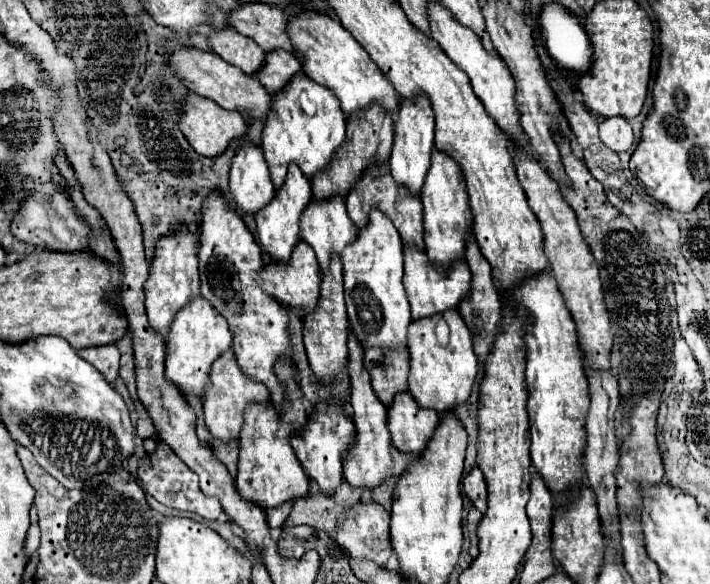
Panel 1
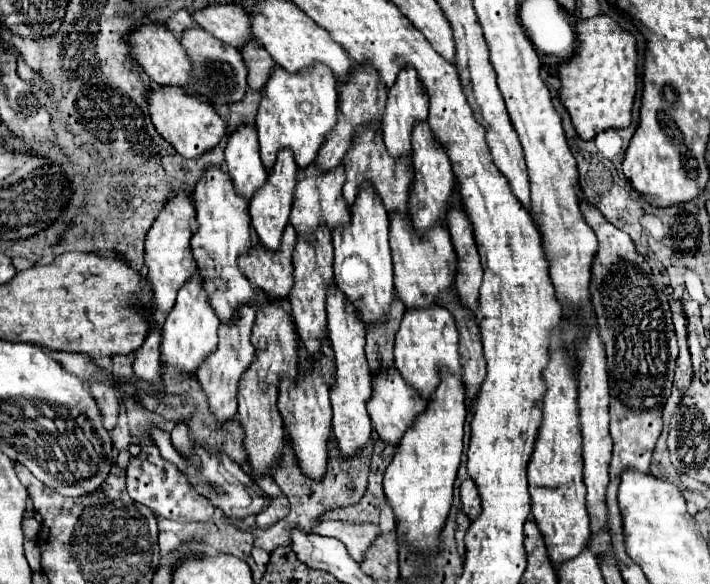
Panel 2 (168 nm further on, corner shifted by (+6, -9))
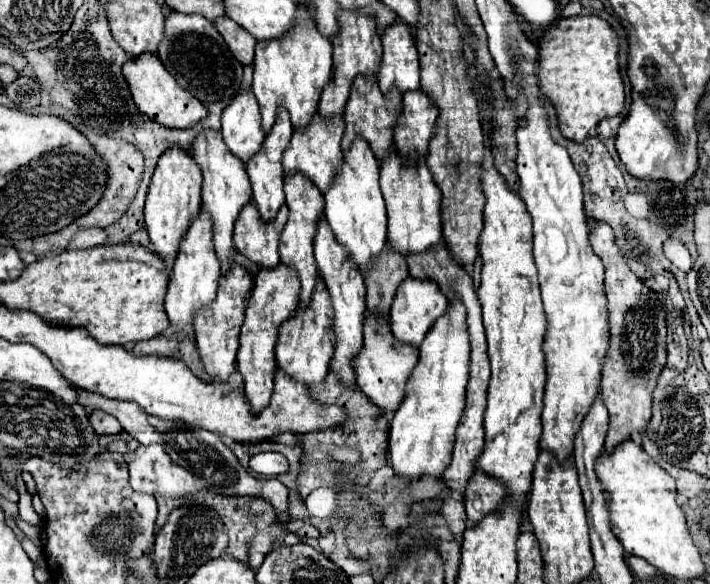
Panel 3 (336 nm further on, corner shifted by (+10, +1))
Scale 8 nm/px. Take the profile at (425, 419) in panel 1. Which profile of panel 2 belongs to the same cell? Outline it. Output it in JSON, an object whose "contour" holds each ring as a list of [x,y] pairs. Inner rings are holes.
{"contour":[[[393,366],[393,370],[389,370],[389,374],[381,374],[381,378],[373,378],[373,394],[367,402],[367,410],[371,416],[373,428],[377,430],[381,440],[399,444],[405,430],[411,426],[413,418],[419,416],[425,410],[425,406],[427,406],[427,402],[423,402],[423,398],[417,398],[417,394],[413,394],[413,390],[409,390],[409,386],[405,386],[405,380],[401,378],[401,374],[397,374],[395,366]]]}

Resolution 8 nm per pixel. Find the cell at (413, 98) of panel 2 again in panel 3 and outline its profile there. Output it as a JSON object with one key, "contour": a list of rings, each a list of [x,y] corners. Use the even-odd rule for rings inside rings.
{"contour":[[[401,20],[387,28],[381,36],[383,40],[383,60],[377,82],[383,94],[397,88],[401,94],[409,90],[419,90],[419,52],[415,48],[413,34],[409,26]]]}

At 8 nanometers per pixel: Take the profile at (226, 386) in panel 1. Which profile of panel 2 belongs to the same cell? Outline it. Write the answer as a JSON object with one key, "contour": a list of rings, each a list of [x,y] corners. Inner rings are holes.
{"contour":[[[245,306],[245,310],[241,310],[241,318],[237,318],[237,322],[233,322],[233,326],[221,324],[217,350],[213,354],[209,354],[209,358],[205,358],[205,364],[201,364],[195,372],[197,380],[201,382],[207,398],[209,398],[211,412],[221,422],[231,420],[237,414],[237,386],[239,386],[243,372],[249,368],[249,364],[253,362],[253,356],[255,356],[255,348],[249,342],[253,320],[255,320],[255,308]]]}

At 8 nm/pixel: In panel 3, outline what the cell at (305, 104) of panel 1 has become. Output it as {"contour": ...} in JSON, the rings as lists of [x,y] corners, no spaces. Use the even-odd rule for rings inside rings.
{"contour":[[[301,8],[301,16],[305,16],[305,24],[301,24],[301,28],[297,28],[297,32],[293,32],[293,36],[285,36],[285,40],[277,40],[273,44],[257,44],[255,48],[255,60],[253,60],[253,68],[255,68],[255,76],[253,76],[253,94],[259,102],[259,110],[263,116],[263,132],[269,134],[279,106],[283,106],[289,116],[291,116],[291,124],[293,128],[307,128],[313,114],[317,112],[317,104],[321,98],[321,92],[325,88],[325,84],[331,78],[331,42],[325,40],[315,24],[313,24],[313,16],[309,16],[309,12],[305,12],[305,8]]]}

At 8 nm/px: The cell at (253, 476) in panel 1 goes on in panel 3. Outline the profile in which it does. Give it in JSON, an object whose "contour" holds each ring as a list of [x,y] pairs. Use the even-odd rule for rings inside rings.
{"contour":[[[279,264],[271,270],[261,270],[255,278],[255,286],[251,290],[251,298],[245,310],[245,322],[241,326],[241,346],[237,352],[237,370],[243,376],[245,384],[245,396],[249,400],[251,412],[257,414],[265,406],[269,406],[271,394],[273,394],[273,378],[275,378],[275,346],[279,328],[285,320],[295,316],[299,304],[297,296],[297,276],[285,268],[285,264]]]}

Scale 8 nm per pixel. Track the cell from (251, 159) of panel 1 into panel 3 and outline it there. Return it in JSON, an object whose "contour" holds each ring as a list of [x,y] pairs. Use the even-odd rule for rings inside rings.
{"contour":[[[241,92],[233,98],[233,102],[223,110],[223,140],[231,154],[247,164],[259,150],[265,140],[261,132],[261,114],[257,108],[257,100],[253,100],[253,92]]]}

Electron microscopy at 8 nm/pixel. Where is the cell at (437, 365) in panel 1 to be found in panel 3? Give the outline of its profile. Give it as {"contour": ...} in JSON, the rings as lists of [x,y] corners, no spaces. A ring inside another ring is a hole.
{"contour":[[[411,276],[405,278],[401,282],[401,288],[399,288],[399,292],[393,300],[391,312],[389,312],[391,332],[393,332],[395,340],[399,340],[401,344],[419,348],[423,338],[435,324],[435,320],[439,316],[443,316],[447,312],[447,308],[449,308],[449,300],[445,300],[445,296],[441,296],[441,292],[437,290],[437,284],[429,284],[429,280],[411,280]]]}

